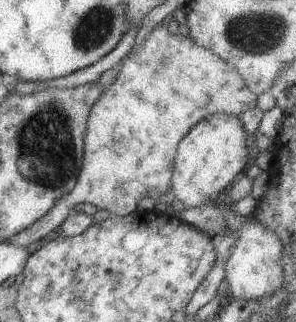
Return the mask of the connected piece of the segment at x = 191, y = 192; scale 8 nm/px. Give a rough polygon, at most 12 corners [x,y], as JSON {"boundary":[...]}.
{"boundary":[[210,114],[179,143],[171,192],[216,199],[248,165],[247,131]]}

